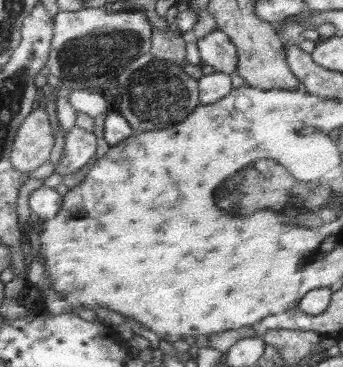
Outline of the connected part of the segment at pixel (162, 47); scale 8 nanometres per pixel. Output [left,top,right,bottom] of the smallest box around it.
[151,28,203,80]

